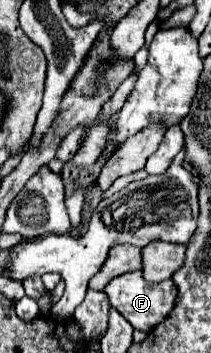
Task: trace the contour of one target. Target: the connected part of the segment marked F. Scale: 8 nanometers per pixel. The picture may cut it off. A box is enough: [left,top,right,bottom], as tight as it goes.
[103,271,177,333]

